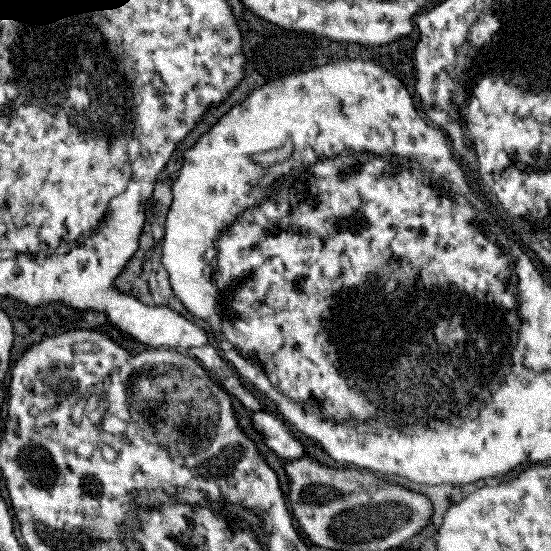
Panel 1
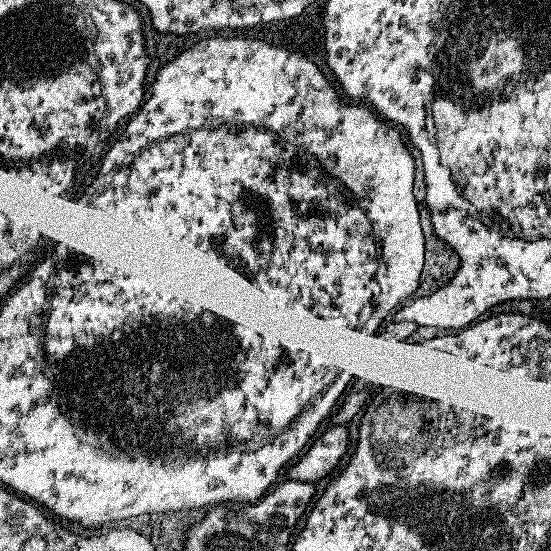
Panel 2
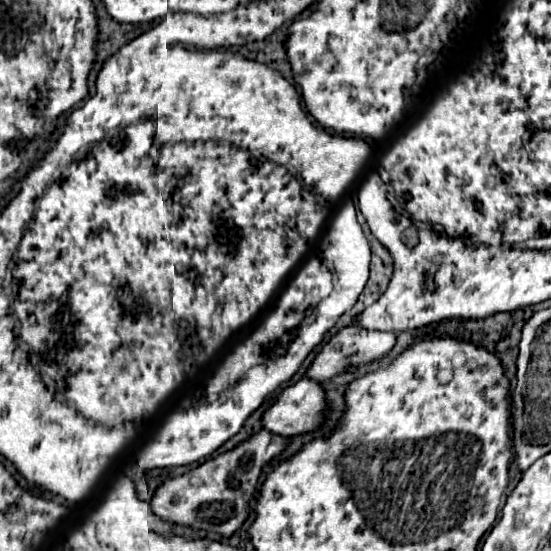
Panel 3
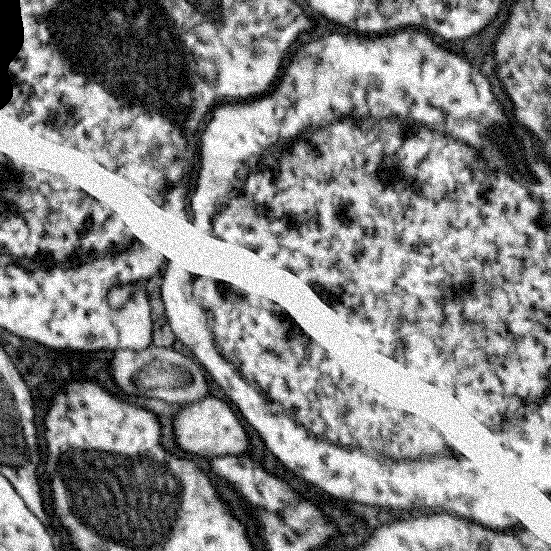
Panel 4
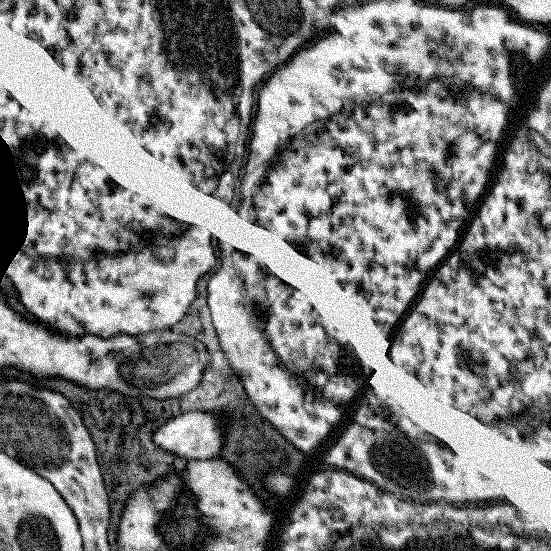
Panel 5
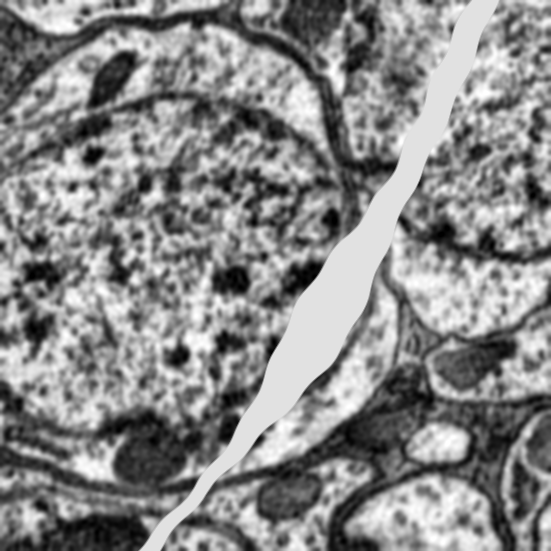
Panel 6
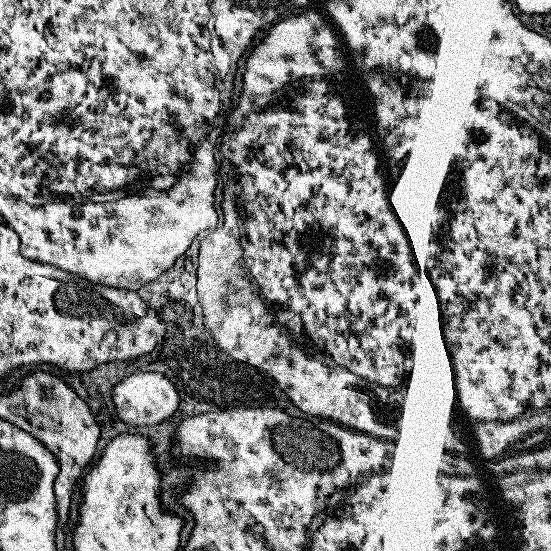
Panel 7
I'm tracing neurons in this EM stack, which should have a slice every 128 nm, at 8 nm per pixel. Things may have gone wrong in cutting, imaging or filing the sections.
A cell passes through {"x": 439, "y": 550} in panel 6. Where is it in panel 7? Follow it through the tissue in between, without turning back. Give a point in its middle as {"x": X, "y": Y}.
{"x": 122, "y": 540}

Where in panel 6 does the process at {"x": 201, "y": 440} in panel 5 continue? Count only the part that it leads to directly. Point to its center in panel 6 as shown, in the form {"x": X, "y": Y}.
{"x": 440, "y": 442}

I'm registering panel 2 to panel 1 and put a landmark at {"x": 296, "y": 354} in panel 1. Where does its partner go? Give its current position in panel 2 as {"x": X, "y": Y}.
{"x": 279, "y": 369}

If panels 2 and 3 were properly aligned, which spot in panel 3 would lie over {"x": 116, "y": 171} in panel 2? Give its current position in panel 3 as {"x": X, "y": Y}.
{"x": 82, "y": 162}

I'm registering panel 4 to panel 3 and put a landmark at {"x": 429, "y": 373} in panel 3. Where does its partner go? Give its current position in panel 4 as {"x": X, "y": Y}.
{"x": 107, "y": 391}

